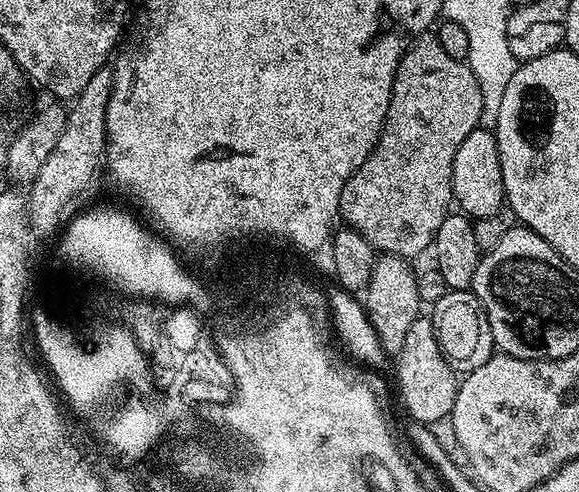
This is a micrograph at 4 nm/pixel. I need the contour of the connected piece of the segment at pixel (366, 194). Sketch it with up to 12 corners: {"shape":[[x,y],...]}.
{"shape":[[427,31],[340,219],[378,253],[428,253],[480,125],[468,63]]}

